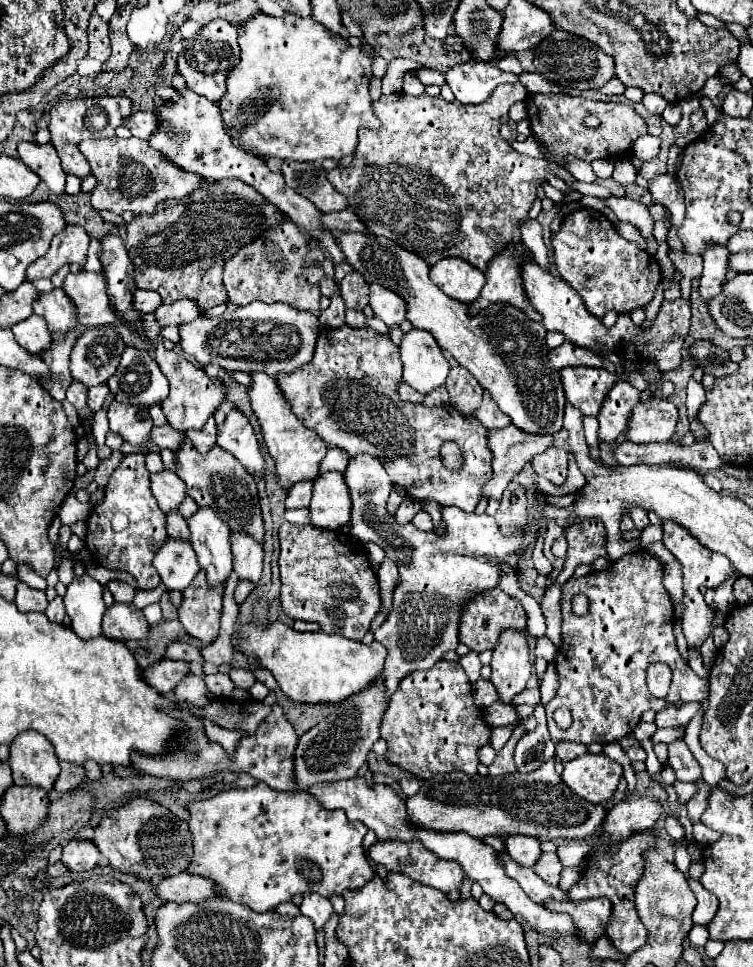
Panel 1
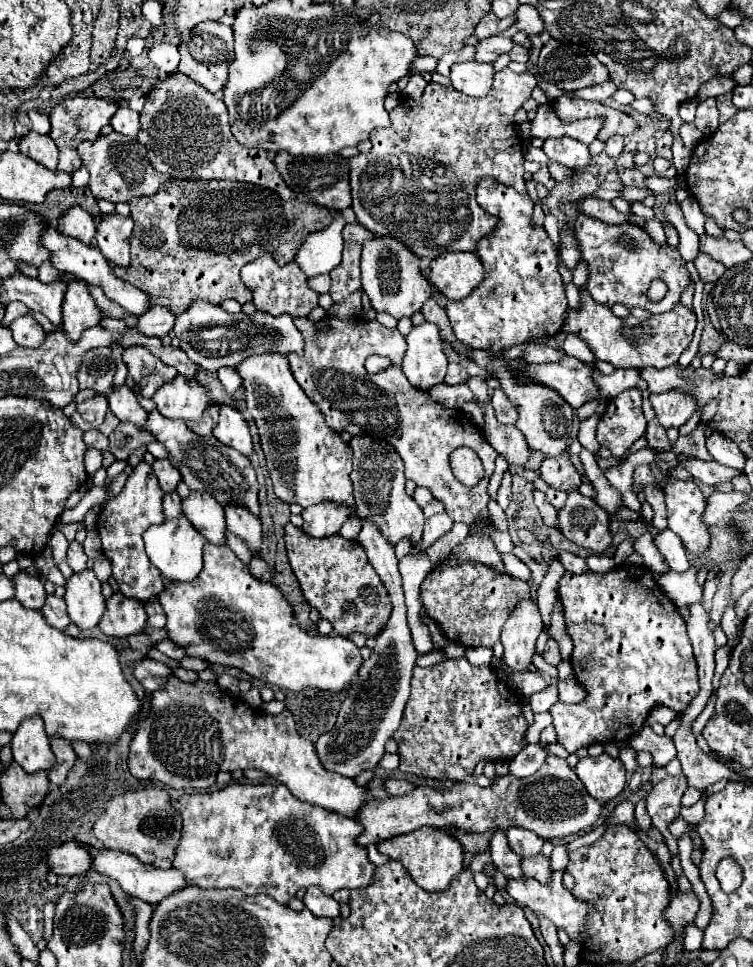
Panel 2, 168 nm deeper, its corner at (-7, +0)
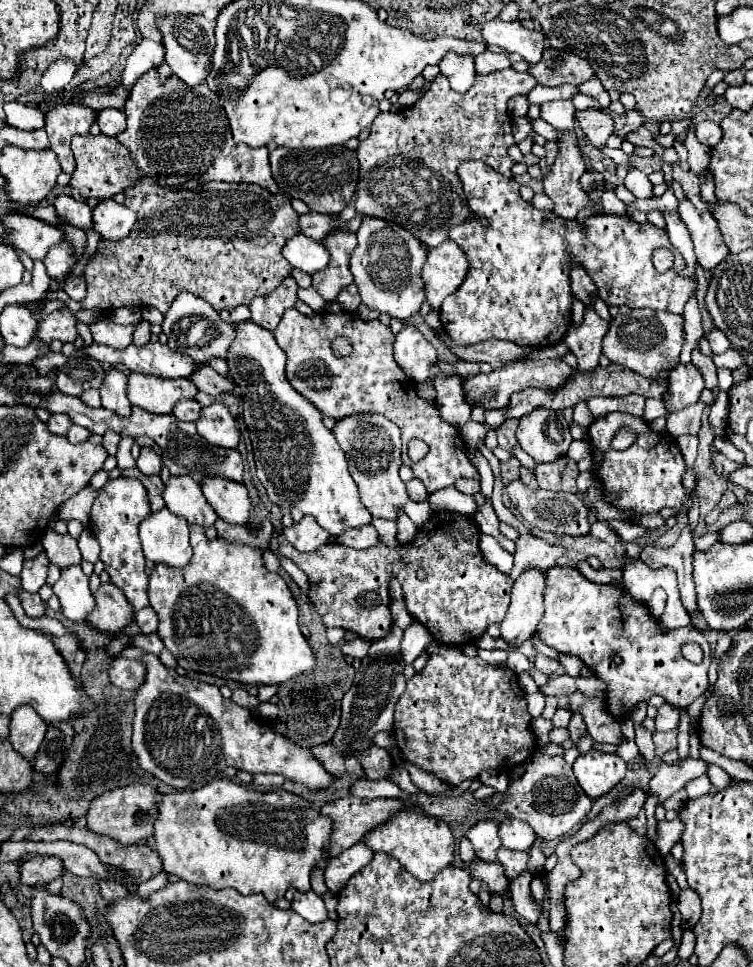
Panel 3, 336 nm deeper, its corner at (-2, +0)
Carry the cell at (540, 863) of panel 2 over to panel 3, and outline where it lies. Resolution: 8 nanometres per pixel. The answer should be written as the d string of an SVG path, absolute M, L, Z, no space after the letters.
M499 849L497 853L497 861L505 867L505 873L509 875L509 879L519 877L521 873L527 871L527 863L529 863L529 853L525 851L509 851L509 849Z

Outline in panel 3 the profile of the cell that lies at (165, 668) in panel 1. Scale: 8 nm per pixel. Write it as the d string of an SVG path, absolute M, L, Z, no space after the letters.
M117 657L109 669L109 681L121 689L139 689L145 683L147 667L141 661Z

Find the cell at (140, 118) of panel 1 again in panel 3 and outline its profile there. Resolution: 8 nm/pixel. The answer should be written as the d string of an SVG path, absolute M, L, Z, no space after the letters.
M101 109L97 115L97 125L101 127L101 133L109 137L117 137L127 127L127 119L121 109Z

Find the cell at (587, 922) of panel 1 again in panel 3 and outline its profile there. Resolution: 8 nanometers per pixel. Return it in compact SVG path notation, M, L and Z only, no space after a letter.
M475 861L469 865L469 873L487 883L487 887L493 891L493 893L499 893L499 895L507 895L509 891L509 879L505 877L505 869L501 867L501 863L485 863L485 861Z

